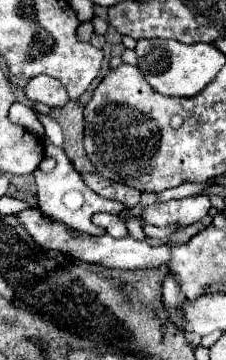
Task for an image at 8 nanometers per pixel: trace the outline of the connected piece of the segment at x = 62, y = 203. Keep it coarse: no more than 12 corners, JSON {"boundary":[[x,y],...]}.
{"boundary":[[43,141],[57,159],[51,173],[33,171],[39,207],[72,229],[91,233],[97,211],[123,213],[83,183],[61,147]]}

